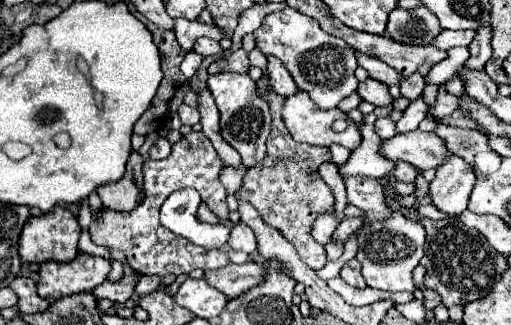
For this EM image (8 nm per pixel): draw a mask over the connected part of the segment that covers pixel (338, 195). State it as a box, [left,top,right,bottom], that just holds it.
[319,162,347,222]

